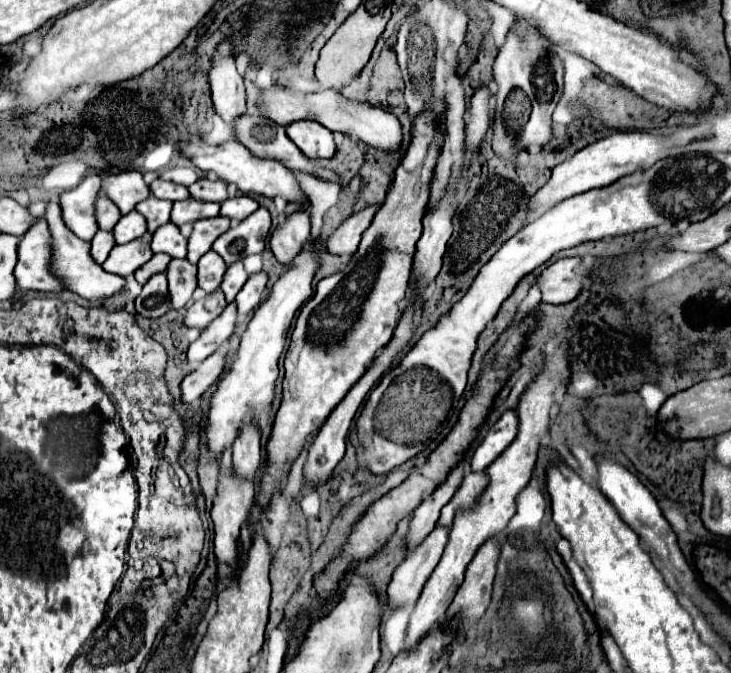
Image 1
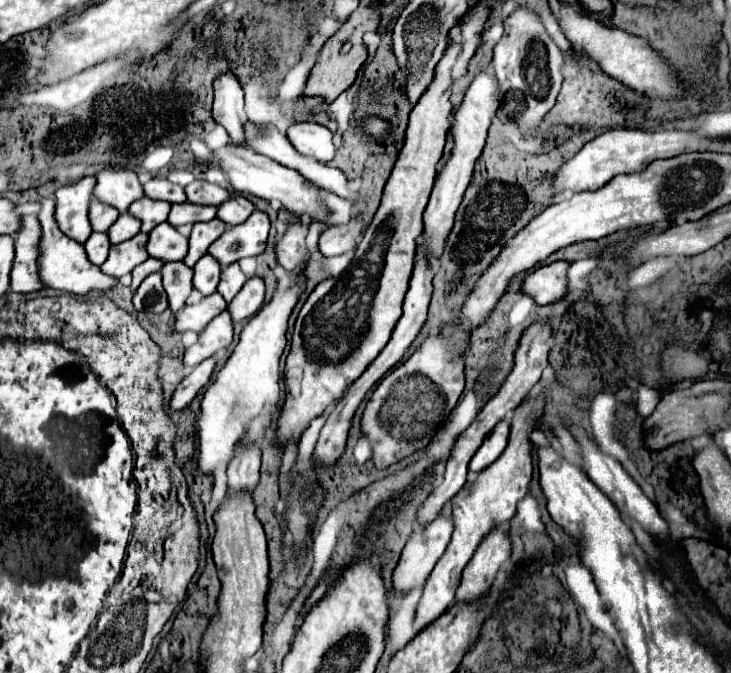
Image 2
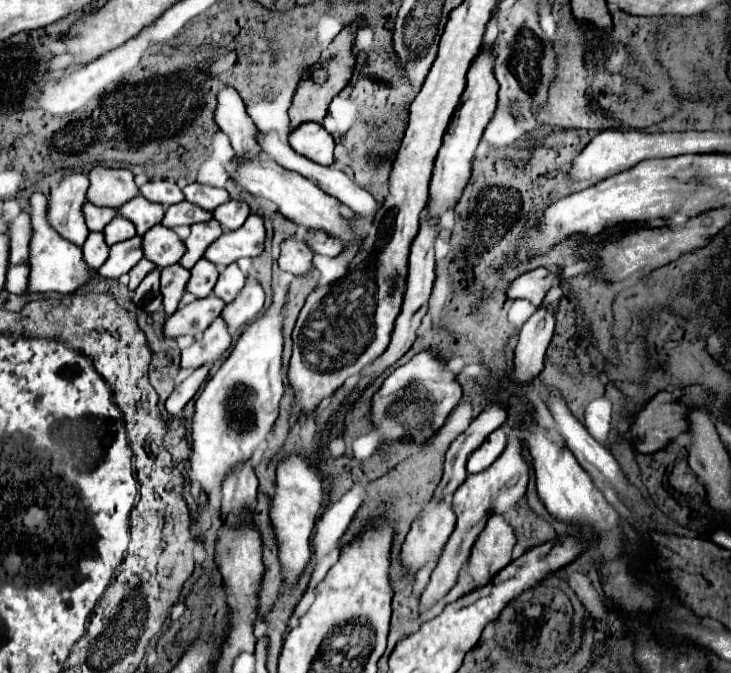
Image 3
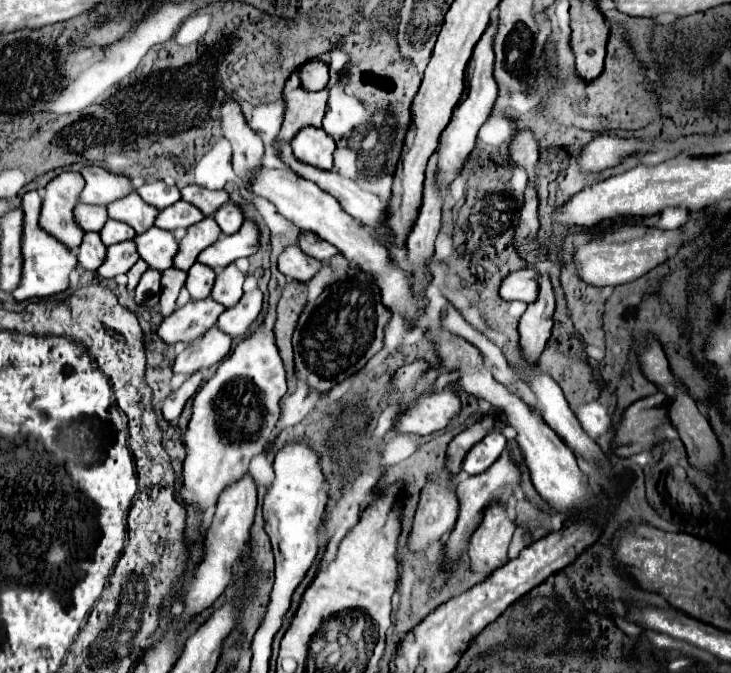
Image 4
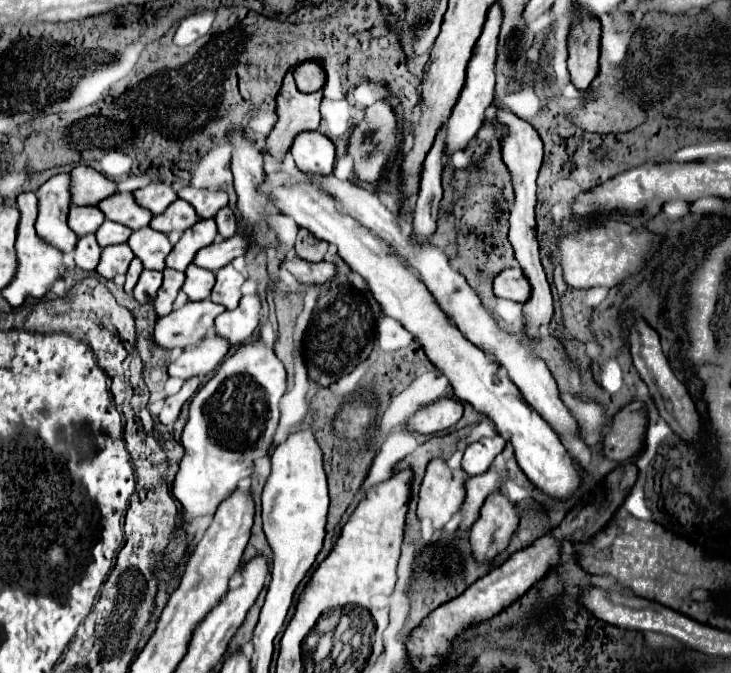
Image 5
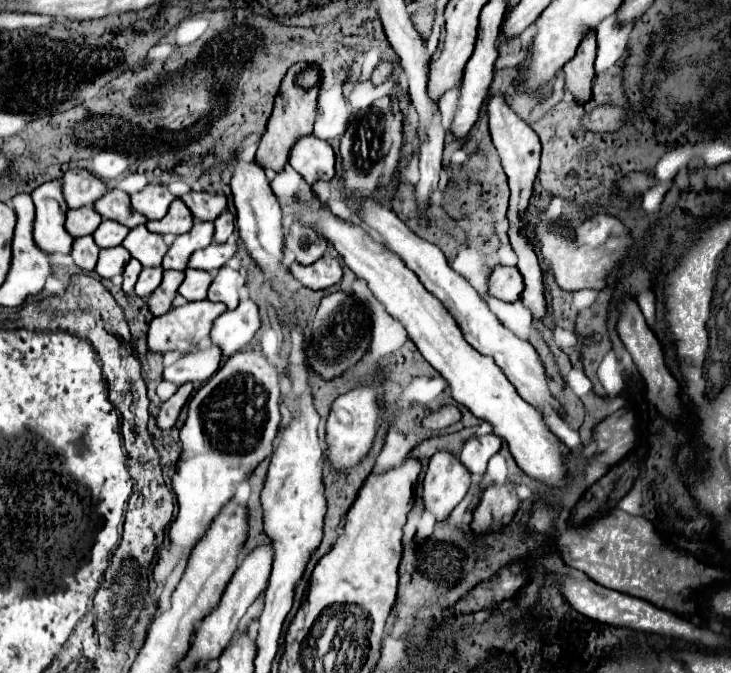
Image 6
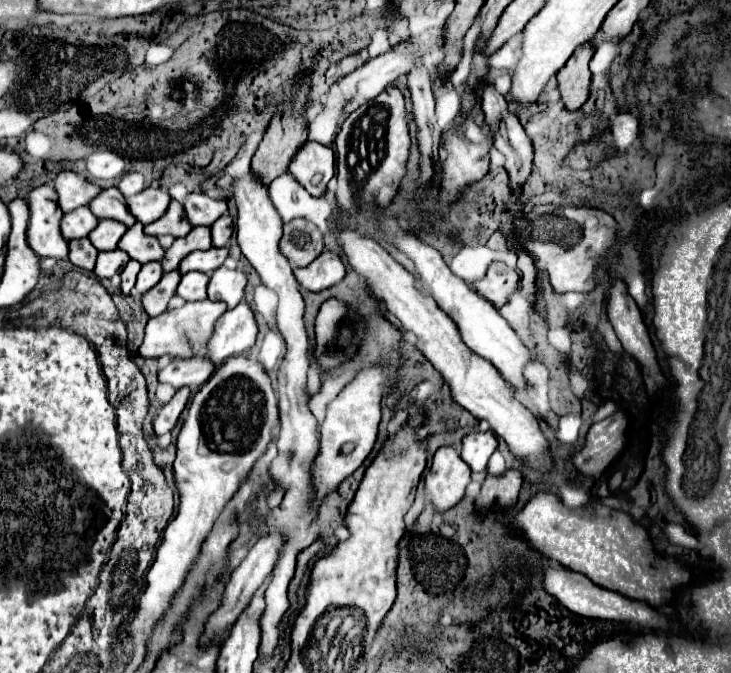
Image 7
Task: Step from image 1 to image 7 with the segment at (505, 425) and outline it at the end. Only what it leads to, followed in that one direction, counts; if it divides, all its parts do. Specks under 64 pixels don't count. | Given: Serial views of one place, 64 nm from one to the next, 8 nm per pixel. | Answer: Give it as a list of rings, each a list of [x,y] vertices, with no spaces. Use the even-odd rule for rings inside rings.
[[[470,432],[462,440],[462,460],[470,466],[472,472],[484,472],[488,458],[498,448],[498,440],[494,432]]]

